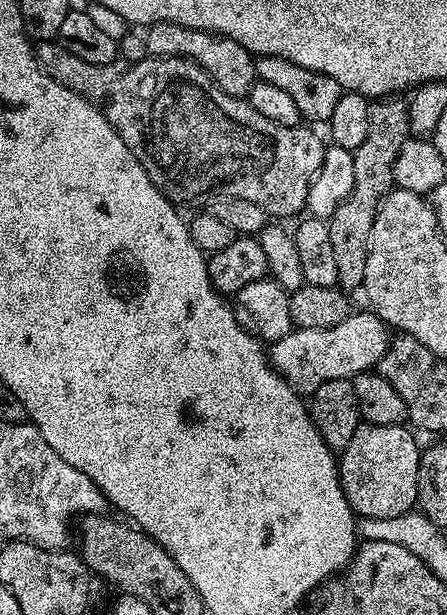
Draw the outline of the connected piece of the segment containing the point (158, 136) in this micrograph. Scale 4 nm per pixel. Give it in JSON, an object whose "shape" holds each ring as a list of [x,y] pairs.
{"shape":[[[56,40],[51,42],[36,42],[34,49],[36,52],[36,62],[42,68],[42,72],[46,72],[55,82],[62,84],[68,90],[73,90],[75,94],[82,96],[87,102],[91,102],[93,106],[104,111],[104,119],[115,128],[118,136],[122,136],[126,148],[130,148],[130,152],[134,152],[138,164],[147,172],[153,184],[168,197],[169,202],[173,204],[192,202],[195,198],[202,197],[203,194],[209,193],[208,195],[211,195],[213,192],[220,191],[225,194],[242,196],[242,200],[250,200],[253,204],[258,204],[258,208],[262,208],[265,214],[276,220],[284,220],[280,218],[288,218],[291,214],[297,213],[296,215],[299,215],[307,207],[308,189],[318,172],[318,168],[322,164],[326,149],[325,139],[323,137],[320,139],[312,131],[315,129],[309,128],[304,124],[283,126],[282,124],[274,124],[274,120],[266,120],[266,116],[262,116],[262,112],[254,112],[254,108],[247,100],[235,98],[226,92],[222,92],[222,88],[216,86],[215,82],[212,81],[212,77],[197,62],[191,62],[188,58],[154,58],[149,56],[143,58],[140,62],[117,60],[105,66],[95,66],[94,64],[86,64],[80,57],[74,56],[74,52],[66,52],[66,48],[61,46],[59,41]]]}

